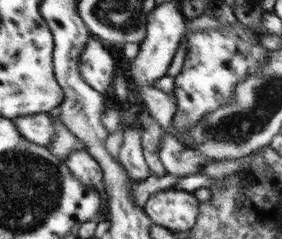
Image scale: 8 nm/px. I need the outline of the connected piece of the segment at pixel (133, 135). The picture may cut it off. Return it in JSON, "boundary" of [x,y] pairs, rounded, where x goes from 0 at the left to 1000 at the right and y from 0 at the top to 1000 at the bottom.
{"boundary":[[[450,531],[436,556],[436,577],[422,628],[422,669],[461,724],[468,762],[479,766],[521,745],[535,720],[504,632],[500,540]]]}

